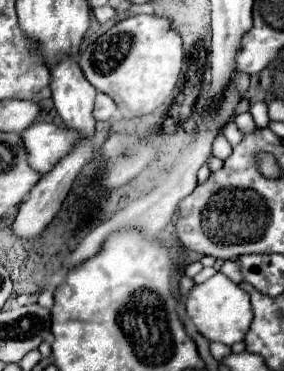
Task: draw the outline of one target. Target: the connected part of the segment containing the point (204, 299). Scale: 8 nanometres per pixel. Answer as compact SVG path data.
M215 273L203 285L195 285L185 301L185 307L187 307L187 315L193 319L201 335L205 335L209 341L219 341L225 345L243 341L253 319L249 293L245 293L237 283L233 283L223 273Z

